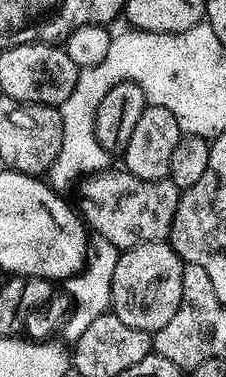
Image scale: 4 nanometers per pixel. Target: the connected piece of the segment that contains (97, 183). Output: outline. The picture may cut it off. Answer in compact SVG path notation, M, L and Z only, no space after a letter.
M104 170L85 181L87 184L86 189L82 192L82 206L86 210L84 218L89 227L91 229L94 227L93 231L97 235L112 242L112 246L116 246L119 250L135 248L144 242L165 241L174 225L180 189L169 178L165 180L141 180L125 170L110 171Z

